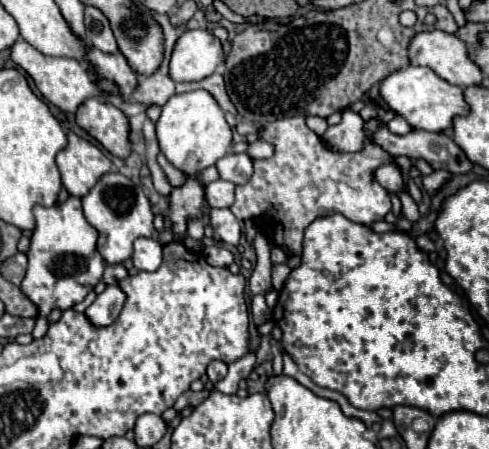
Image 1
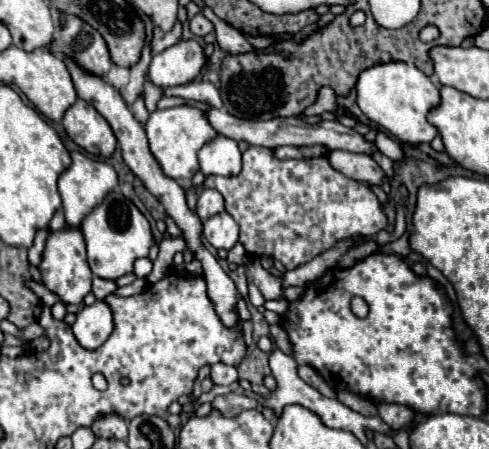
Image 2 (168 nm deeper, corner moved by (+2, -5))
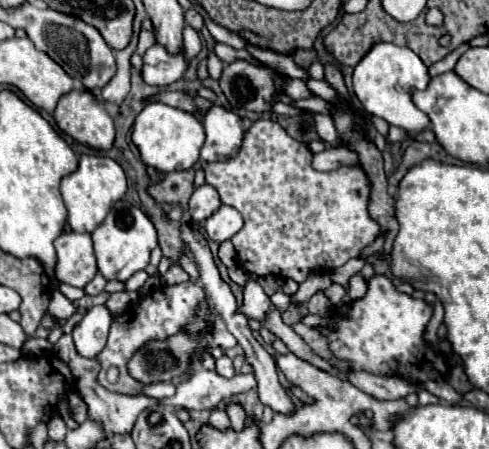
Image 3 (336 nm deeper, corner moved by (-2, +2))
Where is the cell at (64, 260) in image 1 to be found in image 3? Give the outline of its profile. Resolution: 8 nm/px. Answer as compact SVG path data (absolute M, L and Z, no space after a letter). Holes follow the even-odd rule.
M62 233L56 241L56 279L72 287L86 287L96 275L96 259L88 233Z

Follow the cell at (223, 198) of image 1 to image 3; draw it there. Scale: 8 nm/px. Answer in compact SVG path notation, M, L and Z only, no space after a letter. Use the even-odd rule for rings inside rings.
M202 185L198 189L194 189L190 203L188 203L188 213L194 221L202 223L206 221L212 213L216 213L216 209L220 209L222 201L220 195L216 193L216 189L212 185Z

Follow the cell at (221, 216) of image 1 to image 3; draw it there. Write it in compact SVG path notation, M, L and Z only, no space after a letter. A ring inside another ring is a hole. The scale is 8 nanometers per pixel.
M222 205L212 217L206 219L204 229L212 241L228 241L242 229L242 215L230 205Z

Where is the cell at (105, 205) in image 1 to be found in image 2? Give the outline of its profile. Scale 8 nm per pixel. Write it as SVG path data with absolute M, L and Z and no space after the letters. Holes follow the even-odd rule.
M110 192L100 206L96 206L82 222L82 234L86 240L88 262L98 278L116 280L134 270L134 260L148 256L152 246L152 232L142 212L120 192Z

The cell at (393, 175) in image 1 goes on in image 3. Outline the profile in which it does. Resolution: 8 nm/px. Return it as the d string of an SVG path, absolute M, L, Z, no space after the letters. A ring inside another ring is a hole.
M346 145L328 147L322 153L316 153L314 161L312 161L312 167L316 171L332 171L332 169L338 169L342 165L352 165L352 167L360 165L358 153L352 151L352 149L348 149Z

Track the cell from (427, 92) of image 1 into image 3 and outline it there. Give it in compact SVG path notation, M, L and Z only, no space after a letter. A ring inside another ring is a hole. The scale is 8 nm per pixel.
M376 43L354 67L352 79L354 79L354 93L370 115L382 117L390 125L400 127L414 135L422 133L430 125L428 115L422 113L412 101L412 91L426 89L430 83L428 67L412 49L398 47L394 43Z

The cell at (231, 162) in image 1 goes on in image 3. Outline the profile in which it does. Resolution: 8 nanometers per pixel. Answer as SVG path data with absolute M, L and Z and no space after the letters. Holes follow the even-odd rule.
M214 105L204 117L206 143L202 147L202 159L206 163L226 161L240 151L242 145L242 119L236 113Z

